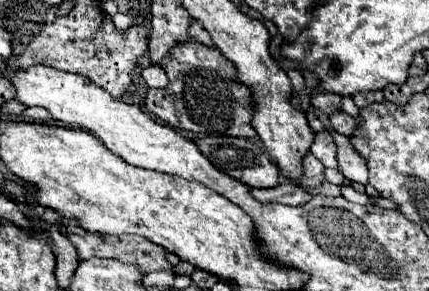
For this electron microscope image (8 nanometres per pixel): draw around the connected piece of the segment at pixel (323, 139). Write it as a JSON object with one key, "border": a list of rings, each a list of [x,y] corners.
{"border":[[[321,131],[315,135],[315,141],[311,145],[311,153],[325,165],[325,167],[337,167],[337,149],[333,143],[333,137],[329,131]]]}

